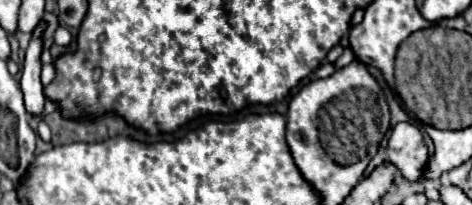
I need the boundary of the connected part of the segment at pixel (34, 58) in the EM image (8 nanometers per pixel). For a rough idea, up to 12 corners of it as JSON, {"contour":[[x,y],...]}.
{"contour":[[40,20],[26,48],[20,88],[30,114],[44,110],[40,54],[46,22]]}

